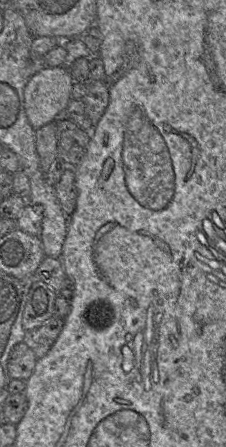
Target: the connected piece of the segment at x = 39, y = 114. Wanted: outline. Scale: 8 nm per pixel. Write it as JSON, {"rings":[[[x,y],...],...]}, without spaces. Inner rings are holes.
{"rings":[[[63,66],[45,67],[29,78],[24,88],[24,107],[35,131],[63,116],[73,84],[69,70]]]}

